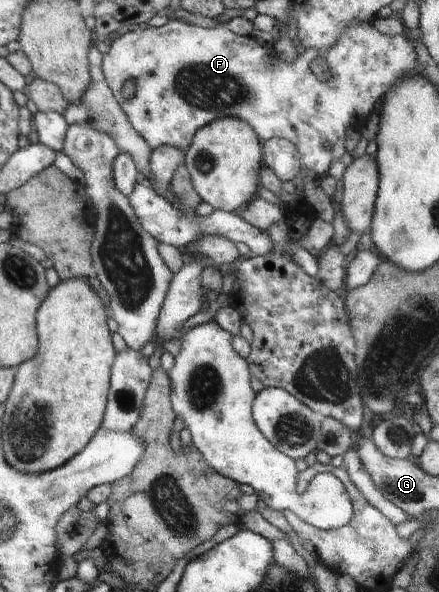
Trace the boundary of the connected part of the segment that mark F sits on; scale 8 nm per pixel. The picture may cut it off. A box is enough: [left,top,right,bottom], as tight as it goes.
[102,17,423,233]

